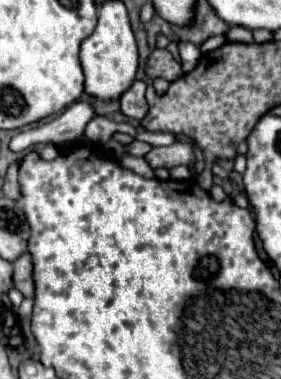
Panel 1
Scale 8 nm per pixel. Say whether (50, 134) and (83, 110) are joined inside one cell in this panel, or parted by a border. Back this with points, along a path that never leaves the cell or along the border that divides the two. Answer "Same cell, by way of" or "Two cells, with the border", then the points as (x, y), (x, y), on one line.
Same cell, by way of (65, 118)

